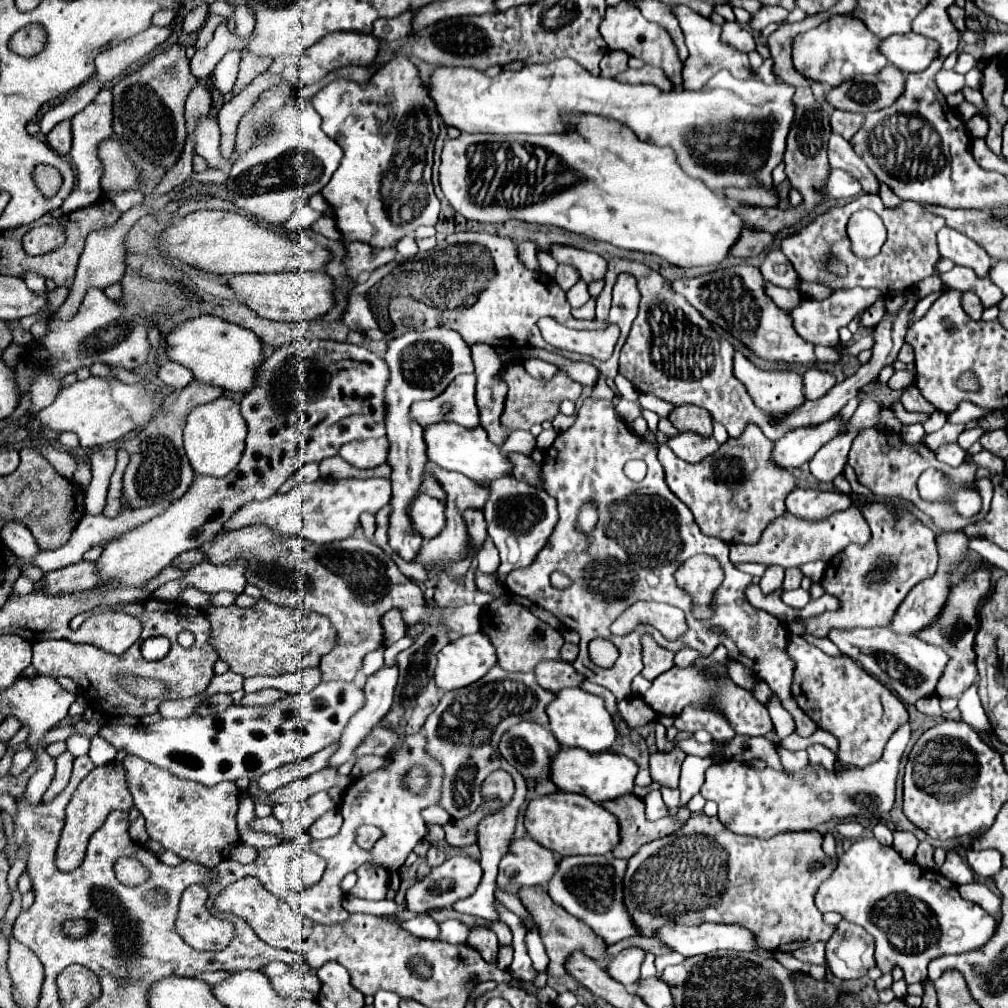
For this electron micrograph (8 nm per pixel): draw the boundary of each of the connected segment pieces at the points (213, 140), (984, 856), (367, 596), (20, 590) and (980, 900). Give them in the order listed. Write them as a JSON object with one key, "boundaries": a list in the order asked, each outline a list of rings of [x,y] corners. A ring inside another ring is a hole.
{"boundaries":[[[[209,115],[203,119],[195,131],[195,153],[205,157],[211,169],[223,169],[225,165],[231,167],[231,159],[223,159],[221,149],[219,149],[219,125],[217,121]]],[[[955,839],[955,847],[963,847],[965,849],[965,857],[967,857],[967,863],[969,867],[977,873],[977,875],[983,875],[983,877],[993,877],[999,869],[1001,869],[1001,857],[999,857],[999,851],[995,849],[987,849],[987,851],[975,851],[975,849],[967,849],[965,847],[965,841],[959,841]]],[[[251,525],[237,531],[219,531],[211,541],[207,541],[203,547],[199,547],[207,555],[211,563],[227,563],[229,559],[245,559],[249,563],[249,579],[247,583],[257,585],[263,591],[263,599],[281,607],[293,607],[293,609],[307,609],[315,611],[319,615],[325,615],[331,625],[337,629],[337,643],[331,649],[331,653],[323,655],[323,661],[319,669],[323,671],[323,681],[353,681],[361,661],[367,653],[375,651],[383,643],[383,625],[381,617],[389,609],[399,609],[405,623],[423,623],[423,626],[441,625],[447,627],[448,620],[453,620],[453,631],[461,635],[477,633],[481,631],[481,607],[477,605],[463,605],[463,607],[439,607],[434,601],[427,603],[423,599],[423,591],[417,583],[413,583],[409,577],[405,577],[399,567],[393,563],[393,559],[375,543],[363,539],[363,537],[351,537],[345,541],[335,541],[329,545],[317,545],[311,541],[303,541],[301,537],[283,537],[273,533],[269,527],[263,525]]],[[[19,577],[15,583],[13,583],[13,589],[11,589],[11,595],[27,595],[31,593],[35,587],[35,583],[27,577]]],[[[969,883],[969,885],[959,885],[959,895],[967,901],[973,901],[981,905],[987,913],[997,915],[1001,909],[1001,899],[983,883]]]]}

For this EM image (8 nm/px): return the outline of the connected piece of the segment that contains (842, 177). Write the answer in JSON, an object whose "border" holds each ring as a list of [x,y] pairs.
{"border":[[[831,169],[829,181],[823,189],[827,197],[837,197],[837,199],[847,199],[847,197],[857,197],[863,193],[861,183],[849,173],[841,169]]]}

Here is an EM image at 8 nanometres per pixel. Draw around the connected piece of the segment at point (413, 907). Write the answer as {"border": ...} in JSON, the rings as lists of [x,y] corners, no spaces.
{"border":[[[455,855],[451,859],[447,859],[443,865],[435,867],[425,879],[417,881],[409,891],[407,891],[407,905],[409,905],[409,911],[415,911],[415,913],[427,913],[431,909],[437,909],[437,903],[443,905],[443,907],[449,907],[453,905],[455,901],[459,899],[465,899],[469,895],[473,895],[473,891],[477,889],[479,881],[481,881],[481,867],[479,867],[479,861],[473,859],[473,857],[467,857],[467,855]]]}

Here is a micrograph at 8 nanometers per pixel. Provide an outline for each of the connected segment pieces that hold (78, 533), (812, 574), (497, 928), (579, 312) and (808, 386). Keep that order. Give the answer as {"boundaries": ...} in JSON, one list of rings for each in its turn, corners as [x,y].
{"boundaries":[[[[163,501],[163,503],[153,505],[153,507],[125,509],[125,511],[121,511],[115,519],[109,519],[109,517],[105,517],[105,515],[95,515],[95,517],[91,517],[91,515],[83,515],[83,519],[81,519],[81,521],[79,521],[79,525],[73,529],[73,533],[71,533],[69,541],[67,541],[63,547],[53,549],[53,551],[43,551],[43,553],[39,553],[39,555],[37,555],[37,557],[35,557],[29,565],[35,565],[35,567],[39,567],[42,571],[53,571],[55,569],[61,569],[61,567],[67,567],[67,565],[73,565],[73,563],[79,563],[85,551],[89,551],[91,547],[97,547],[97,545],[101,545],[101,547],[103,547],[105,543],[109,543],[111,539],[115,539],[115,537],[123,535],[125,531],[133,529],[135,525],[141,525],[141,523],[149,521],[151,517],[155,517],[155,515],[163,513],[163,511],[169,507],[169,503],[171,503],[171,501]]],[[[813,561],[813,563],[807,563],[807,565],[803,565],[801,569],[803,569],[803,573],[815,583],[815,581],[821,581],[821,577],[823,577],[823,573],[825,573],[825,561]]],[[[493,921],[493,923],[489,923],[489,927],[497,933],[501,945],[511,945],[513,935],[511,935],[511,929],[509,929],[505,923],[501,923],[501,921]]],[[[591,297],[583,307],[571,311],[577,319],[595,319],[595,297]]],[[[815,367],[807,369],[803,375],[803,393],[805,399],[819,399],[835,385],[835,377],[827,371],[819,371]]]]}

